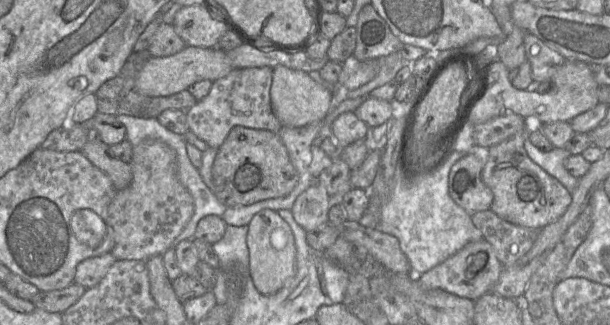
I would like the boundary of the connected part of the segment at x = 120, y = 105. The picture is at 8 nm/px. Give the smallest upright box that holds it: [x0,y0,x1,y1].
[95,49,197,119]

